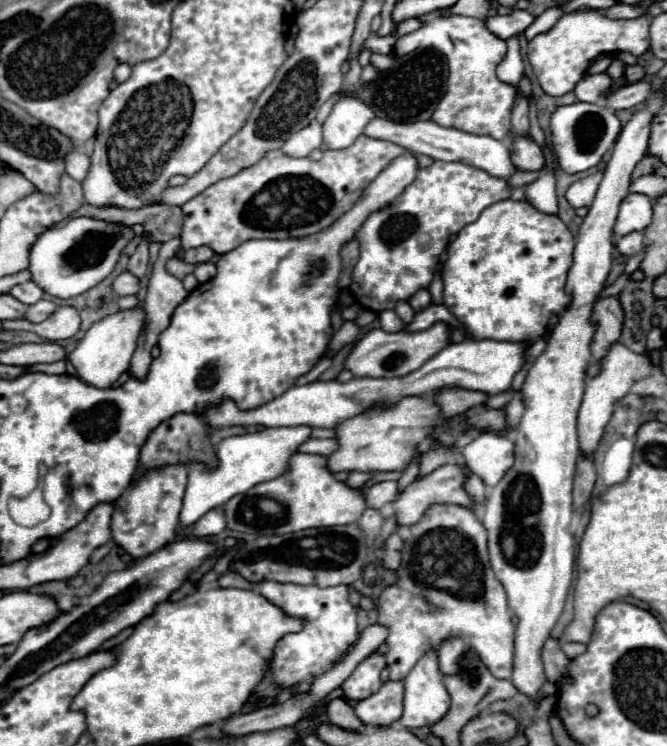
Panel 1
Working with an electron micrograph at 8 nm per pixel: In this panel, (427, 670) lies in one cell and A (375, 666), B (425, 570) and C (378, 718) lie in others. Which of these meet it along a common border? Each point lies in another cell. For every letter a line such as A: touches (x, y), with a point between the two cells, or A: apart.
A: apart
B: touches (417, 661)
C: touches (402, 701)

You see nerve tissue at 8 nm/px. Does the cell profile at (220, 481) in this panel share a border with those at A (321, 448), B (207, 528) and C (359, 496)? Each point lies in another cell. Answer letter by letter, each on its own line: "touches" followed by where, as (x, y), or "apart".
A: touches (303, 442)
B: touches (208, 512)
C: touches (277, 476)

